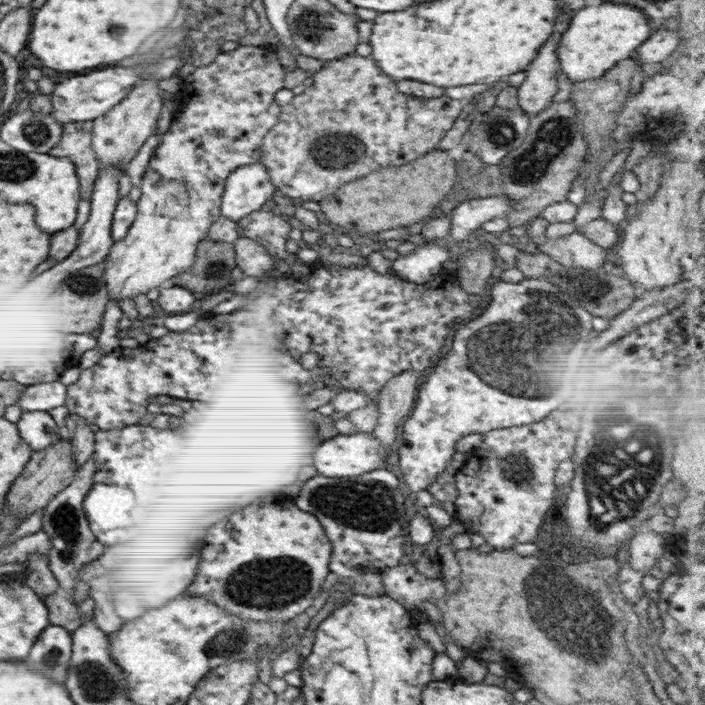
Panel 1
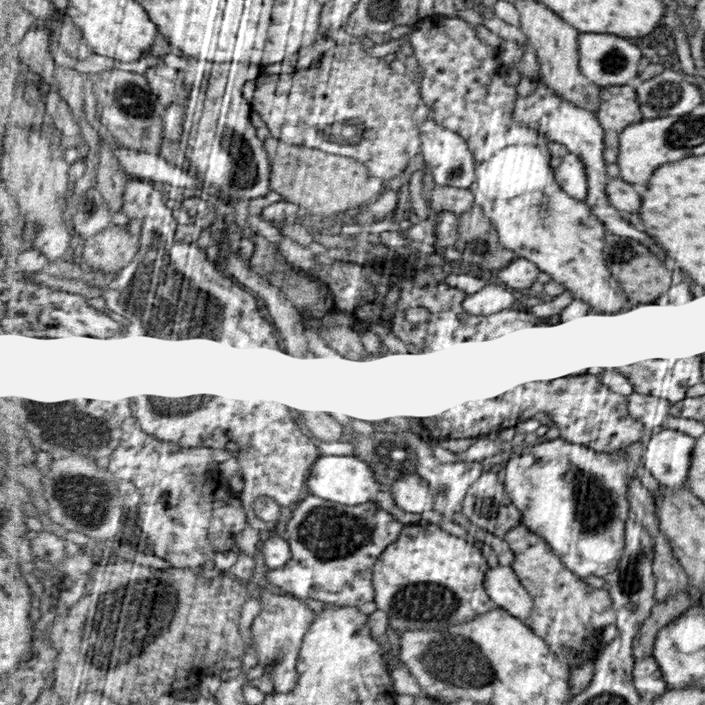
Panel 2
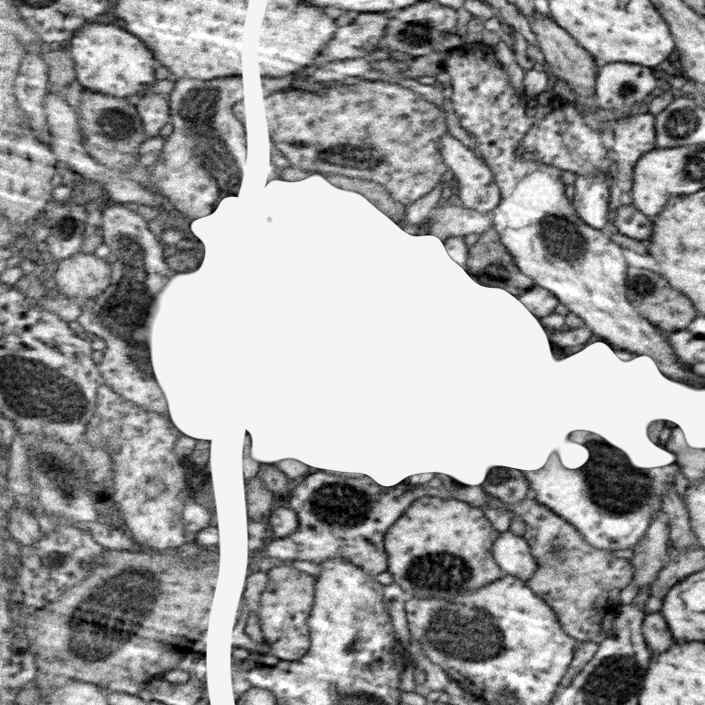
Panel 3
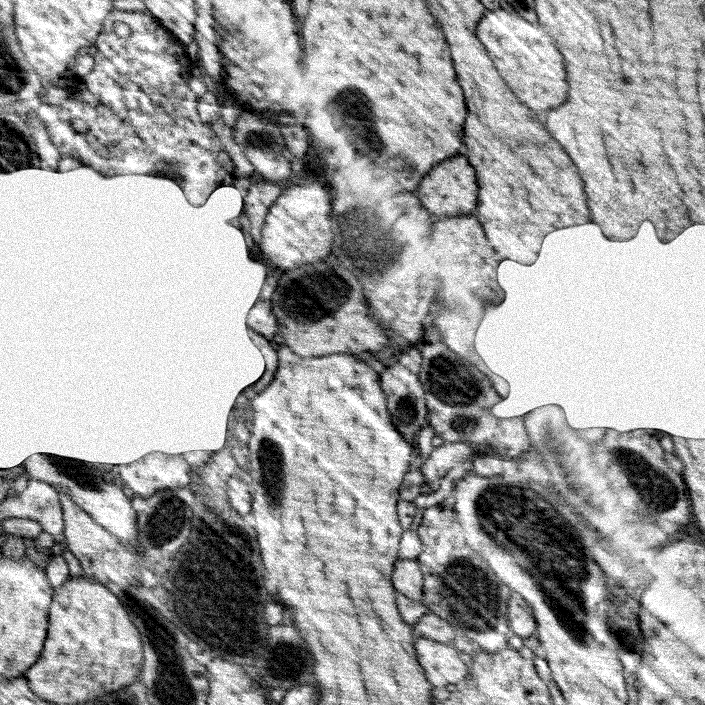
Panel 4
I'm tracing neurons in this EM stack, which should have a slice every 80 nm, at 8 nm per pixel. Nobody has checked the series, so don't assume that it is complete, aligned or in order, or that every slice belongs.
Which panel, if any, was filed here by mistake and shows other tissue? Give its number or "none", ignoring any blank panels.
4

